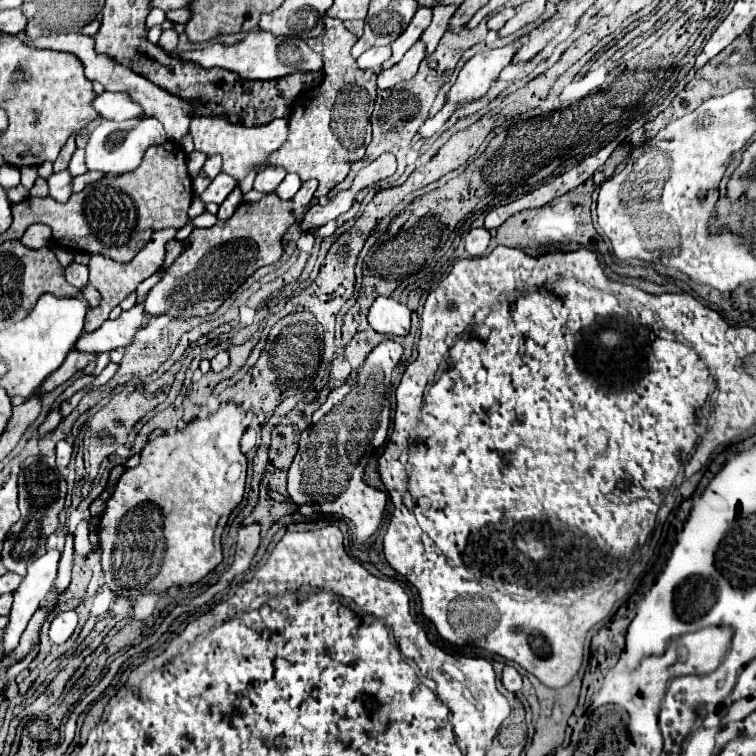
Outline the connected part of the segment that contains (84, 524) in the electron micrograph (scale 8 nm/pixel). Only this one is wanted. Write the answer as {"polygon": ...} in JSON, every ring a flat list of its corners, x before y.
{"polygon":[[96,517,89,518,89,522,82,520,77,526,74,537,74,551,78,555,86,555,93,550,89,535,90,535,90,524,96,525,99,519]]}

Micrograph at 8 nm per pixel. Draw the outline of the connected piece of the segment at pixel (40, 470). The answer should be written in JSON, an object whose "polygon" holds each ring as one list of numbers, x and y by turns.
{"polygon":[[27,457,21,463,21,473,19,473,21,519,11,527,11,531,5,539,5,547,1,551,1,563,9,571,13,571,17,575,25,575,27,565,45,553,45,541,59,525,57,513,63,509,65,493,67,493,67,483,51,459]]}

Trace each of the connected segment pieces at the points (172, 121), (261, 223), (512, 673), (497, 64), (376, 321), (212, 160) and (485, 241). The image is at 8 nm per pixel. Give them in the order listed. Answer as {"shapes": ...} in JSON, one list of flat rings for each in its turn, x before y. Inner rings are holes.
{"shapes":[[[65,33,65,35,49,35,49,37,41,37,41,39,35,39,35,41,29,41,25,35,21,35,21,39,33,47,43,47,43,49,55,49,55,51,67,51,67,53,73,53,79,57,79,61,85,65,85,77,89,81,99,81,103,85,105,91,115,91,115,93,127,93,137,105,143,107,143,113,145,115,153,115,157,117,165,131,167,131,167,137,171,141,181,141,181,137,187,135,189,131,189,121,193,117,193,111,195,111,195,103,193,101,187,101,187,99,181,99,177,95,171,95,169,91,157,87,155,83,149,83,149,79,129,71,127,67,119,67,113,63,113,59,109,59,107,55,97,55,93,51,93,37,87,37,87,35,81,35,81,33]],[[269,167,255,179,255,191,263,193,263,199,257,203,241,203,229,221,217,221,209,229,193,229,187,243,189,247,175,259,175,263,167,269,163,279,147,293,145,313,147,315,163,315,171,313,177,317,205,317,215,313,215,309,231,295,231,291,241,285,247,277,251,277,263,265,275,265,283,255,283,235,295,225,301,215,307,211,313,193,317,189,317,181,305,181,293,199,283,201,277,197,277,187,283,181,285,171,279,167],[193,275,193,289,183,289,189,285,189,277],[175,301,185,305,175,307]],[[505,665,501,681,503,681,505,689,511,691,511,693,517,693,521,689,521,673,515,667,511,667,511,665]],[[509,43,499,49,487,49,473,55,457,75,457,81,447,93,447,101,463,103,469,99,477,99,487,93,489,83,499,77,499,73,511,63,517,53,517,43]],[[377,297,375,303,369,309,369,325,377,333,387,333,387,335,407,335,409,325,411,325,411,311,407,305,395,301,393,297]],[[215,155,215,157,209,157,209,159,205,161,205,165,203,165,203,171,205,171,205,175,207,175,209,179,217,177,219,171,221,171,221,159,217,159,217,155]],[[471,229,467,239,465,239,465,251,471,255,471,257,479,257,485,253,487,245,489,245,489,231,487,229]]]}

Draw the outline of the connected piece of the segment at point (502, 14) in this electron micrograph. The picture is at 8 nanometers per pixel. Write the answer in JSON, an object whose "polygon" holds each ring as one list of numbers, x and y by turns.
{"polygon":[[501,9,499,13,495,13,493,17,489,17,489,21,487,21,487,27,489,29,493,29,493,31,499,31,511,17,515,15,515,9]]}

